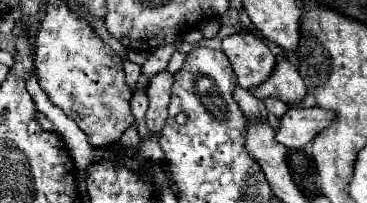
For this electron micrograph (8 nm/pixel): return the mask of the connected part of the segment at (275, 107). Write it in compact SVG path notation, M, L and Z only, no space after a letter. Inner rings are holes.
M266 98L264 104L266 104L266 110L268 110L268 122L276 130L280 126L280 118L286 114L288 106L278 98Z

